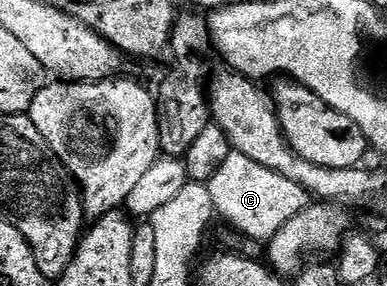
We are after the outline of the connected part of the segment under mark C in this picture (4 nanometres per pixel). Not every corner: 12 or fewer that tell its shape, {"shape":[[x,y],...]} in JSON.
{"shape":[[234,151],[214,212],[262,243],[309,207],[302,186]]}

